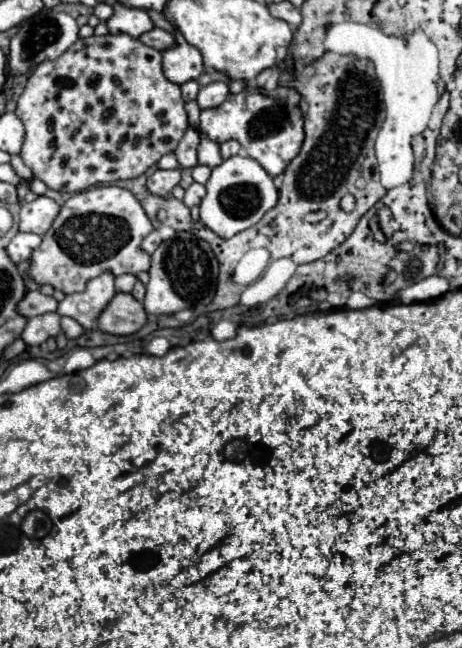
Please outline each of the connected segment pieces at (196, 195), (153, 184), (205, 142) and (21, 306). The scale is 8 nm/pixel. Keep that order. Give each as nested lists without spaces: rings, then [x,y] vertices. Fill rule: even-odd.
[[[192,183],[192,185],[186,189],[186,195],[184,195],[184,205],[186,205],[186,207],[200,205],[200,201],[202,201],[204,193],[206,193],[204,185],[200,185],[200,183]]]
[[[156,169],[148,177],[148,193],[158,195],[158,197],[170,197],[172,195],[172,189],[178,183],[180,183],[180,169],[172,169],[172,171]]]
[[[200,139],[200,145],[198,145],[198,163],[200,165],[208,165],[208,167],[216,167],[220,165],[222,161],[222,155],[220,155],[220,145],[216,141],[210,141],[210,139]]]
[[[28,291],[28,293],[20,299],[16,311],[18,311],[22,317],[30,319],[30,317],[36,317],[36,315],[44,315],[44,313],[56,311],[56,305],[58,305],[58,303],[56,303],[54,297],[46,297],[46,295],[42,295],[40,291]]]

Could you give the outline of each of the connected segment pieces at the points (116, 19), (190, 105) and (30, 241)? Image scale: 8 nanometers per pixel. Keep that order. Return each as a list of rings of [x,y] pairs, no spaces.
[[[114,5],[114,15],[106,21],[110,33],[126,33],[130,37],[140,37],[142,33],[148,33],[154,29],[154,23],[150,15],[144,9],[134,9],[134,7],[122,7]]]
[[[188,101],[186,103],[186,113],[188,113],[188,121],[190,121],[192,129],[200,131],[200,109],[198,109],[196,101]]]
[[[18,233],[10,245],[8,245],[8,255],[14,263],[20,263],[20,261],[26,261],[30,257],[30,253],[40,245],[42,237],[40,235],[34,235],[34,233]]]

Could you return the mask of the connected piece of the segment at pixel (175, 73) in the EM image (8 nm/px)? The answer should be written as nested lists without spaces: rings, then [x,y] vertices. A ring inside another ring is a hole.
[[[176,33],[176,45],[172,49],[166,49],[162,61],[162,69],[168,81],[182,85],[186,81],[198,79],[204,73],[202,55],[196,47],[188,45],[180,33]]]

